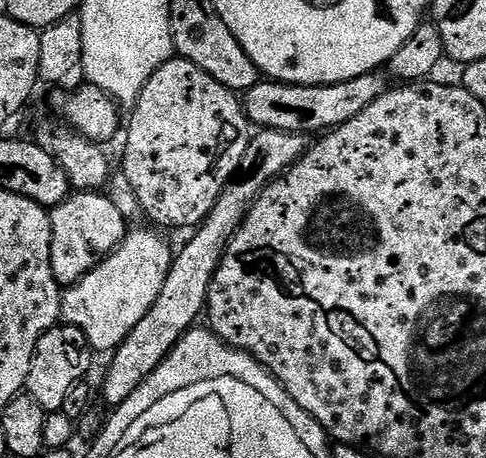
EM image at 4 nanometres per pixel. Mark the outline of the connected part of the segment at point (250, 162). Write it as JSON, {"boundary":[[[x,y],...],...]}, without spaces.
{"boundary":[[[260,129],[254,135],[239,165],[239,171],[228,182],[227,187],[219,193],[219,199],[209,216],[201,223],[193,240],[178,247],[171,259],[171,267],[157,300],[137,326],[133,328],[113,353],[111,363],[103,374],[103,402],[112,408],[119,408],[133,392],[145,383],[147,377],[161,365],[173,347],[182,340],[187,330],[194,327],[204,317],[211,281],[219,261],[227,250],[227,245],[236,228],[243,223],[243,218],[251,211],[251,206],[259,198],[264,188],[274,178],[279,178],[301,157],[309,145],[304,135],[290,134],[284,130]]]}

